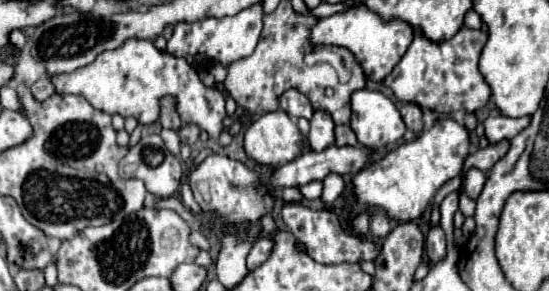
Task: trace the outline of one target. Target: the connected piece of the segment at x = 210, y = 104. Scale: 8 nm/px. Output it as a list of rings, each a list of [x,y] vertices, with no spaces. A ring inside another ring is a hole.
[[[131,39],[131,43],[125,43],[119,51],[105,51],[99,59],[95,59],[95,63],[81,67],[79,71],[53,75],[53,83],[57,93],[79,93],[87,97],[95,109],[111,115],[119,113],[123,117],[133,115],[141,125],[149,125],[159,119],[159,95],[171,93],[179,103],[179,115],[185,123],[195,123],[213,139],[217,139],[225,129],[223,121],[227,119],[227,109],[223,93],[213,87],[205,87],[185,59],[157,51],[153,41]]]

